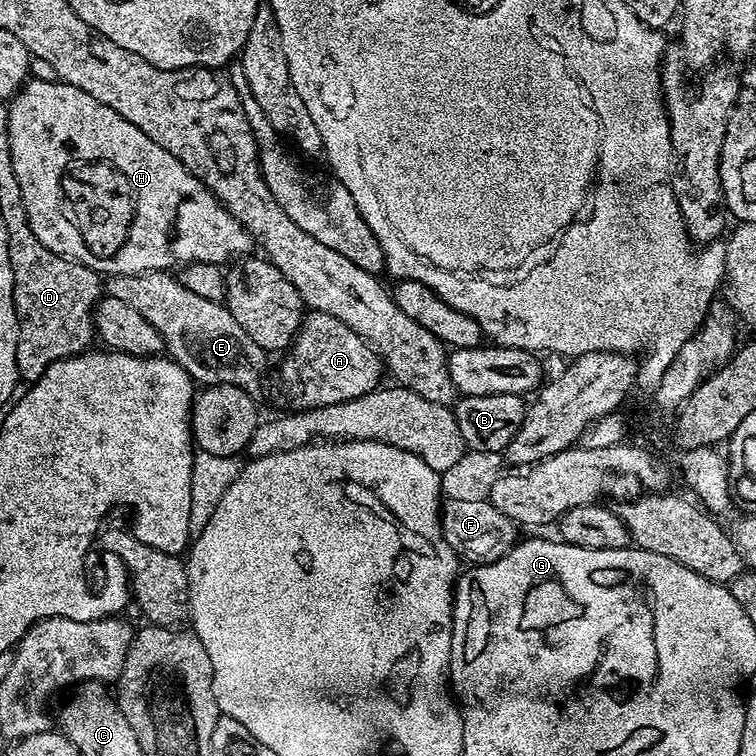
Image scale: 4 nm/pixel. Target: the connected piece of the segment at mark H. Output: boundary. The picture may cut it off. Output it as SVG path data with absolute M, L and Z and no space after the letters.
M29 78L16 91L15 96L7 101L10 158L14 162L14 174L18 178L18 186L22 190L30 230L34 230L34 238L38 238L38 242L42 242L42 246L46 246L46 250L64 256L68 260L76 260L79 264L85 264L88 268L108 276L163 272L171 269L171 264L176 263L180 266L190 263L223 265L227 256L240 258L253 251L251 248L254 248L254 241L251 234L224 209L224 205L216 199L215 194L197 176L191 176L188 173L186 166L182 166L182 162L178 162L178 158L174 158L174 154L162 150L162 146L158 146L158 142L146 138L146 134L142 134L142 130L138 130L138 126L126 122L126 118L122 118L122 114L118 114L114 110L110 110L110 106L98 102L98 98L86 94L86 90L78 90L78 86L63 83L56 78L51 79Z

